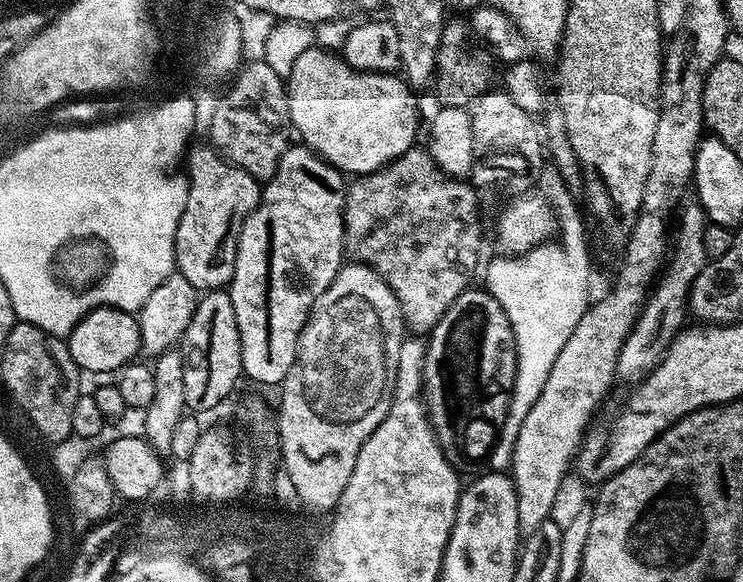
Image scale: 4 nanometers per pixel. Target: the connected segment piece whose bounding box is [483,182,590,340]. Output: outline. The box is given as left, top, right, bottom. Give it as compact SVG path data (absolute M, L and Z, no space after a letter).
M560 182L546 192L546 199L556 213L558 240L564 243L564 248L549 242L539 244L523 256L501 255L500 260L489 266L483 281L502 310L506 310L506 318L510 318L512 324L530 324L530 332L538 332L540 340L544 340L544 332L574 334L578 318L582 318L590 303L588 244L584 241L583 226L576 224L576 204L572 201L575 199Z

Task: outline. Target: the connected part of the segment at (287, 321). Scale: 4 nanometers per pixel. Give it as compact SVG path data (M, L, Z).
M289 146L286 154L282 154L282 162L271 180L262 188L262 199L255 212L244 221L244 227L240 229L240 241L236 247L236 265L230 291L234 302L234 318L238 318L238 334L242 338L242 362L244 363L243 375L248 376L256 384L273 384L279 386L284 383L286 374L296 357L296 343L300 341L300 331L304 329L304 323L308 320L310 310L314 302L334 282L334 278L340 273L340 269L346 260L344 250L344 193L346 180L342 173L330 165L316 152L305 146Z

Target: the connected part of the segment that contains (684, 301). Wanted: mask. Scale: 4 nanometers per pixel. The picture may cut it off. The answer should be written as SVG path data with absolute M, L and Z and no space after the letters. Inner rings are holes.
M691 203L686 205L681 212L679 209L680 225L677 228L675 225L674 228L674 239L670 244L670 259L663 265L654 287L644 302L644 309L640 311L640 317L630 330L620 351L620 357L616 363L616 378L620 382L625 380L628 386L639 384L655 368L657 362L664 356L665 350L671 346L677 332L685 327L684 315L687 317L690 312L688 295L692 289L692 283L710 262L704 241L704 232L708 229L710 221L705 216L704 207L700 203Z

